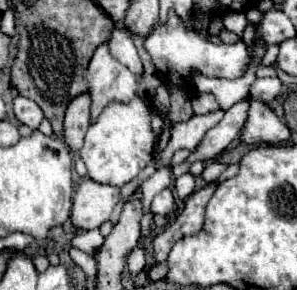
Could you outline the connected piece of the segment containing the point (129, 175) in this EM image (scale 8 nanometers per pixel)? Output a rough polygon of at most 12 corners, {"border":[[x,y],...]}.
{"border":[[150,102],[110,104],[88,128],[88,176],[124,186],[154,156]]}

